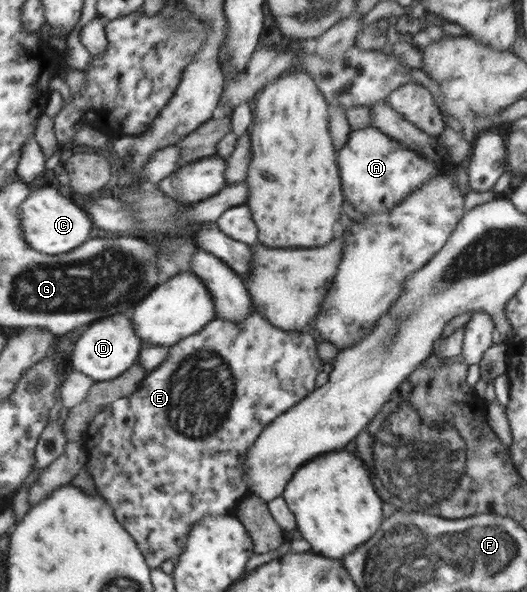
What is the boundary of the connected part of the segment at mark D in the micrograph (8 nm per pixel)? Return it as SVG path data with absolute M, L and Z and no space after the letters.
M118 314L94 321L84 328L69 354L73 371L82 372L98 381L112 381L133 369L139 362L143 340L138 336L134 321L129 314Z

